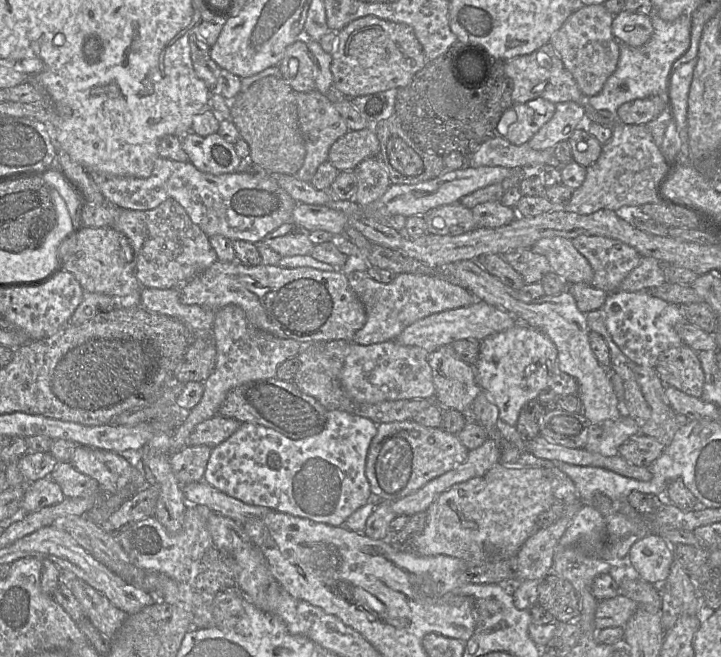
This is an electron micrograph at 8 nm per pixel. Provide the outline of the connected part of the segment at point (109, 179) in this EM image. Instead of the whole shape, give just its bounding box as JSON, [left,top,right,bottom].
[89,157,296,243]

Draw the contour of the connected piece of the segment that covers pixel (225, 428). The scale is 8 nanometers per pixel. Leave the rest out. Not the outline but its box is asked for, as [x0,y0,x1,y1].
[189,415,241,449]

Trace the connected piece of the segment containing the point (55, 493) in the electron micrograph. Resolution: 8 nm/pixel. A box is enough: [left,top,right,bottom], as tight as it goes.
[20,476,65,514]

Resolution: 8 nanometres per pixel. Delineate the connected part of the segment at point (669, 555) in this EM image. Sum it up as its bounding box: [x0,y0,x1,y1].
[628,533,675,584]

